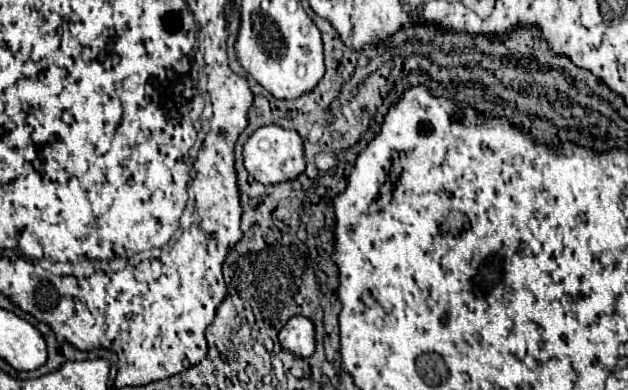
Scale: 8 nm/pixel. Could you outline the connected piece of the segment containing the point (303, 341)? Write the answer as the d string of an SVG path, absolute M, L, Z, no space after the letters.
M294 316L278 334L282 346L286 346L296 356L308 358L316 350L316 328L306 316Z

